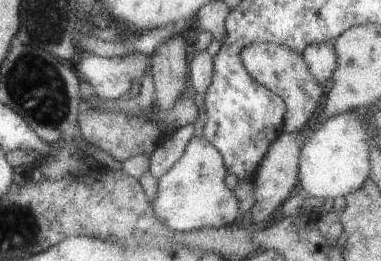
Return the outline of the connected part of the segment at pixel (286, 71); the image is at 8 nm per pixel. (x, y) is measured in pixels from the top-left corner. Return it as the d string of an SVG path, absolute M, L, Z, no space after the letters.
M261 42L244 47L239 57L247 74L283 100L286 107L283 132L296 133L306 128L309 117L313 115L321 95L325 93L325 86L313 79L302 55L287 46Z

